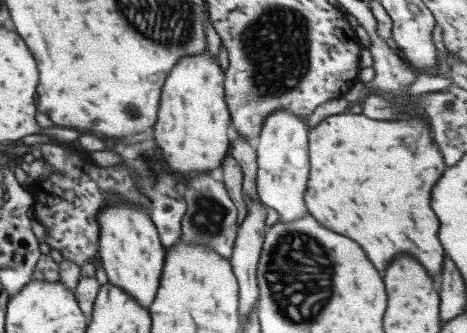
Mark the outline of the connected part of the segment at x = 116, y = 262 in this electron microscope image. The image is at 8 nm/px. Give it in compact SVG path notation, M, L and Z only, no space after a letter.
M108 194L108 204L98 208L98 250L97 258L105 272L107 282L126 292L132 300L136 300L142 308L148 310L150 302L156 296L160 274L164 264L164 248L160 244L156 226L152 224L144 208L118 202L112 194Z

